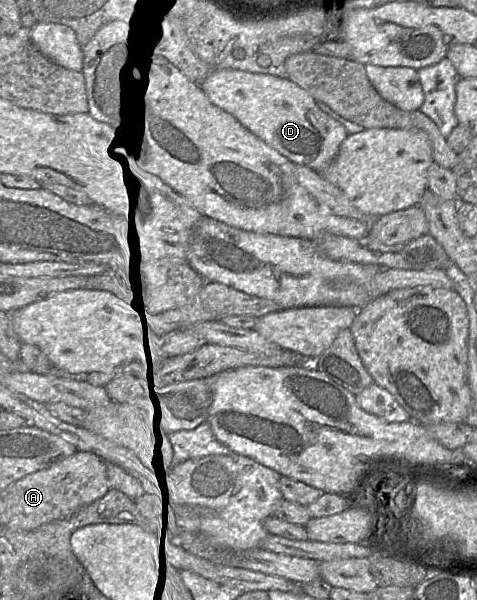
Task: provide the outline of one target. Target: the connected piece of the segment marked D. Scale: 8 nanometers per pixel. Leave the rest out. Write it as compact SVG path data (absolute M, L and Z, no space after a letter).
M234 69L211 72L199 85L218 108L231 114L245 128L295 165L322 173L337 156L348 133L323 112L317 100L288 78Z

